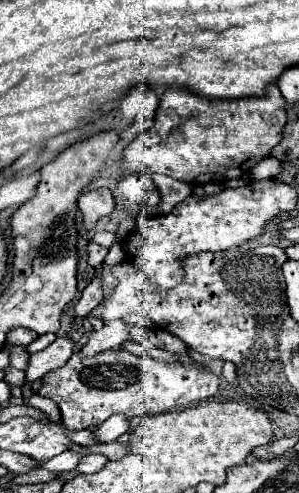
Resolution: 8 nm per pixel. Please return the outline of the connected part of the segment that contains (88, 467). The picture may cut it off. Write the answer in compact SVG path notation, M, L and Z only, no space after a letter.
M85 455L85 457L77 463L75 471L77 471L77 473L97 473L99 469L105 467L105 463L107 463L107 457L105 457L105 455Z

